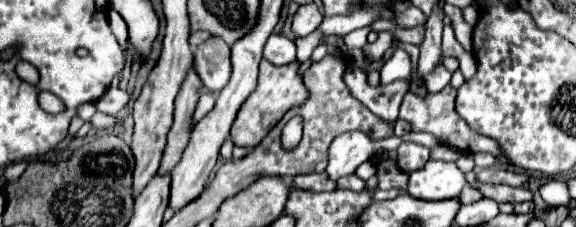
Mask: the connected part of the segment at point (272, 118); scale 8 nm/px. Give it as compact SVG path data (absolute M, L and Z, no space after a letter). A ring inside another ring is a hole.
M261 60L259 84L257 84L255 92L243 102L243 106L237 114L237 122L233 122L233 128L231 128L231 138L233 138L235 146L255 148L263 140L263 136L267 136L271 132L271 128L283 118L283 114L287 110L303 104L309 98L309 90L303 84L303 76L299 74L299 66L301 66L301 62L295 60L293 70L277 70L277 66L269 64L267 60Z

